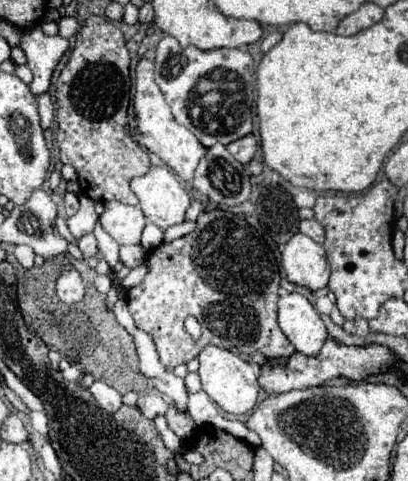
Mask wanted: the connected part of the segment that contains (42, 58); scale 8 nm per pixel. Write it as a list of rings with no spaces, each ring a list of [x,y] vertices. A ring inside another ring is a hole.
[[[34,23],[32,27],[26,27],[22,31],[20,49],[26,55],[26,63],[34,73],[34,81],[30,83],[30,91],[34,95],[42,95],[50,87],[52,73],[56,69],[56,63],[68,49],[68,39],[60,35],[46,35],[42,33],[40,25]]]

